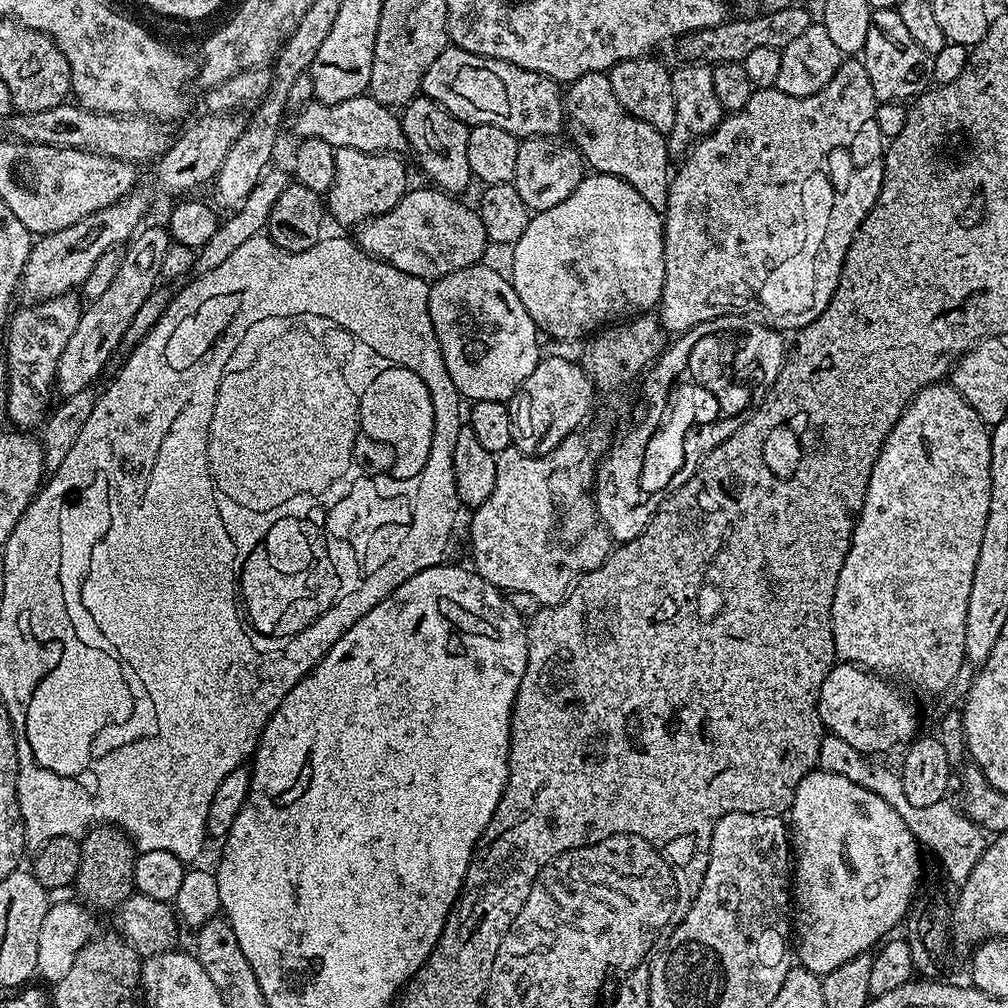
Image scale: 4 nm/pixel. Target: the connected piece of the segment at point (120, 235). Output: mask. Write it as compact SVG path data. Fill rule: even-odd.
M133 190L110 206L94 210L94 214L86 214L78 222L74 222L74 226L66 226L64 230L39 237L33 243L30 258L26 258L26 266L20 275L19 295L24 295L25 301L39 302L52 300L55 296L79 289L93 269L94 262L97 262L106 250L125 245L136 235L142 224L140 219L147 212L147 198L139 190Z

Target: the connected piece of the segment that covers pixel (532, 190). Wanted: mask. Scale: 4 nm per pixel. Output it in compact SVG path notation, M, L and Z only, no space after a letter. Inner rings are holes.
M530 136L520 140L518 146L518 162L514 165L514 178L518 194L522 194L522 202L526 202L529 210L541 212L550 206L558 206L570 194L574 194L577 186L584 181L586 165L580 151L571 143L554 136Z

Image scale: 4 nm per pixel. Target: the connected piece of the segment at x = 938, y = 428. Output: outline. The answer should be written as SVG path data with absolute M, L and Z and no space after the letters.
M937 382L928 384L911 400L904 408L904 413L898 418L898 422L890 430L890 434L885 438L883 446L880 447L878 458L874 462L874 470L870 474L870 482L866 490L864 505L860 515L856 518L856 529L852 531L852 541L848 547L848 553L844 559L842 570L838 574L838 586L834 590L834 602L832 603L832 637L836 647L836 655L841 661L855 664L869 672L877 674L889 674L893 672L896 676L901 676L908 684L913 684L920 692L944 692L960 676L960 667L965 667L964 647L966 646L966 610L970 606L970 586L974 582L974 566L978 566L978 550L982 547L982 534L986 530L986 514L990 514L990 435L989 425L966 402L966 398L957 388L952 387L948 382Z

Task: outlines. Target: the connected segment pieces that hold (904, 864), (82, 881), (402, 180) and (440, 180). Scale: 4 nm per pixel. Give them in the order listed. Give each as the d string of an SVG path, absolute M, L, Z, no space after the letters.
M813 770L802 778L796 787L794 802L790 809L790 844L794 849L794 952L798 957L799 967L810 970L815 976L824 977L827 972L842 966L842 962L850 962L850 958L871 953L889 935L891 928L901 927L907 917L913 900L920 888L920 852L922 845L916 835L908 828L907 822L899 816L890 805L882 802L878 794L858 786L858 782L850 782L850 778L842 778L839 770L820 772Z
M96 826L80 840L80 865L76 875L75 891L80 891L79 899L93 909L119 909L127 896L133 895L134 866L138 853L125 832L115 826Z
M353 148L335 149L334 182L326 194L326 208L340 224L359 226L386 210L398 206L398 202L409 191L408 176L404 173L404 164L396 154L363 152Z
M417 94L413 100L403 105L400 124L404 127L410 152L416 155L421 170L441 192L460 194L468 183L473 183L468 153L469 125L454 118L454 114L450 114L441 104L423 94Z

